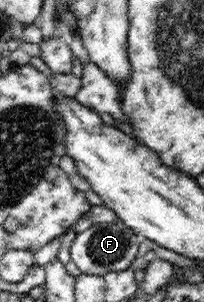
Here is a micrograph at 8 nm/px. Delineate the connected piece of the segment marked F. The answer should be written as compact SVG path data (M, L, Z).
M122 220L114 224L92 224L76 234L70 245L71 261L84 275L103 277L110 271L122 271L131 267L143 237L136 235Z

